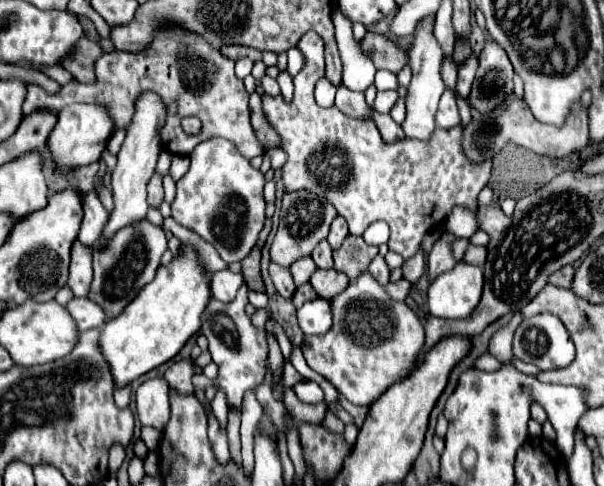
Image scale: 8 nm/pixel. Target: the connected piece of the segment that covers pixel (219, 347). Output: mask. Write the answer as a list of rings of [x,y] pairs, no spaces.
[[[242,285],[236,299],[230,303],[222,303],[222,301],[210,297],[206,311],[202,313],[202,333],[208,339],[208,349],[210,349],[212,361],[220,369],[216,383],[226,391],[228,405],[236,405],[236,407],[240,407],[244,391],[254,389],[262,383],[264,363],[266,363],[266,355],[268,355],[266,333],[256,331],[250,323],[250,317],[246,317],[246,313],[244,313],[244,307],[248,303],[246,293],[248,293],[248,289],[246,289],[246,285]]]

